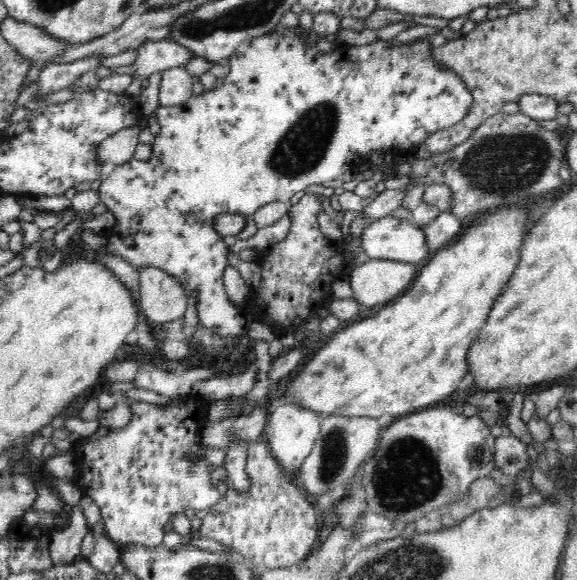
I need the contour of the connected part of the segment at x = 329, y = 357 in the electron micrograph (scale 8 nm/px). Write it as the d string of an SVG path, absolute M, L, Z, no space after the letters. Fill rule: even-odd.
M508 205L506 207L496 208L488 215L477 215L471 221L466 220L464 230L454 242L442 247L432 255L432 258L425 264L421 270L417 272L415 279L409 288L400 296L386 304L386 308L382 308L376 316L372 318L364 318L343 329L339 329L336 333L331 334L331 339L320 347L320 350L314 354L314 357L306 363L303 370L291 382L288 382L285 391L285 399L292 400L310 411L321 413L324 415L344 415L344 416L368 416L372 418L380 418L383 414L392 414L396 418L404 415L415 413L420 408L432 406L434 402L438 404L438 400L444 400L446 396L450 396L452 392L457 392L456 386L462 382L462 378L468 373L468 361L466 360L466 352L472 344L472 340L476 340L480 328L486 324L486 318L492 311L492 304L496 300L496 296L500 296L500 292L504 292L504 286L508 284L506 280L512 278L512 272L516 264L520 262L520 246L524 242L530 222L528 218L532 216L530 208L524 208L520 205Z

